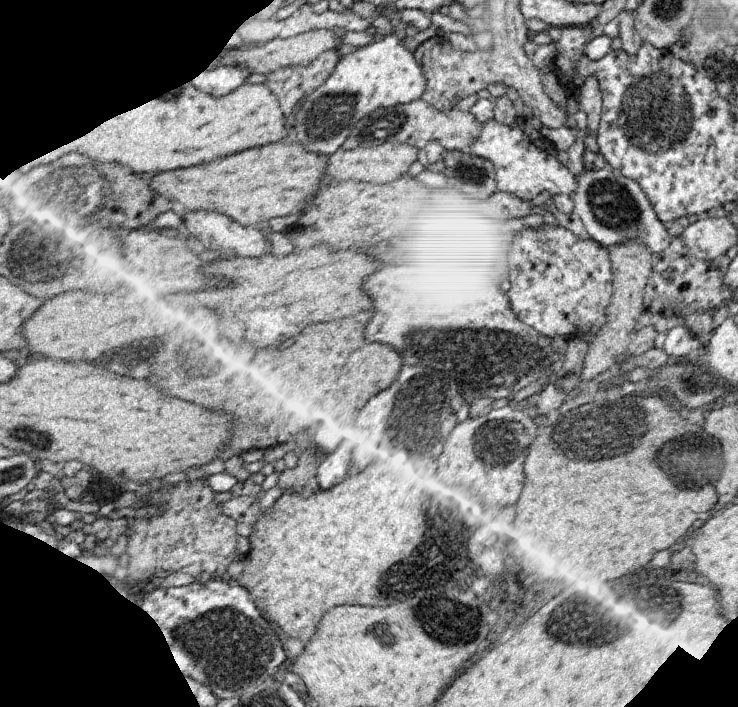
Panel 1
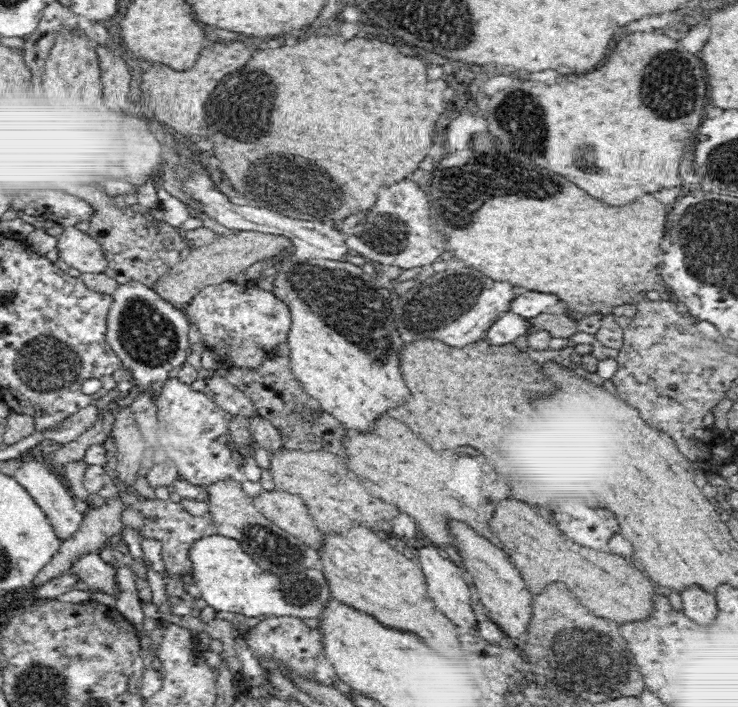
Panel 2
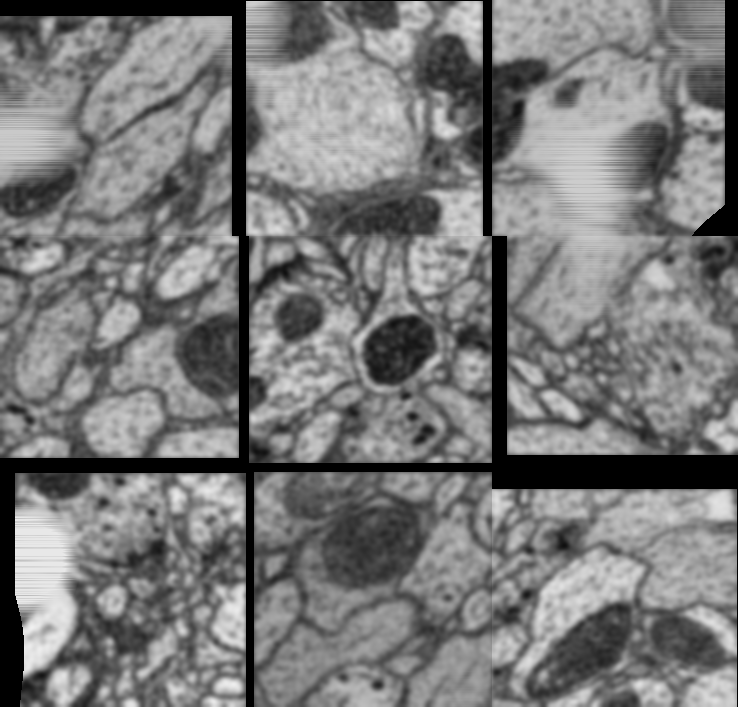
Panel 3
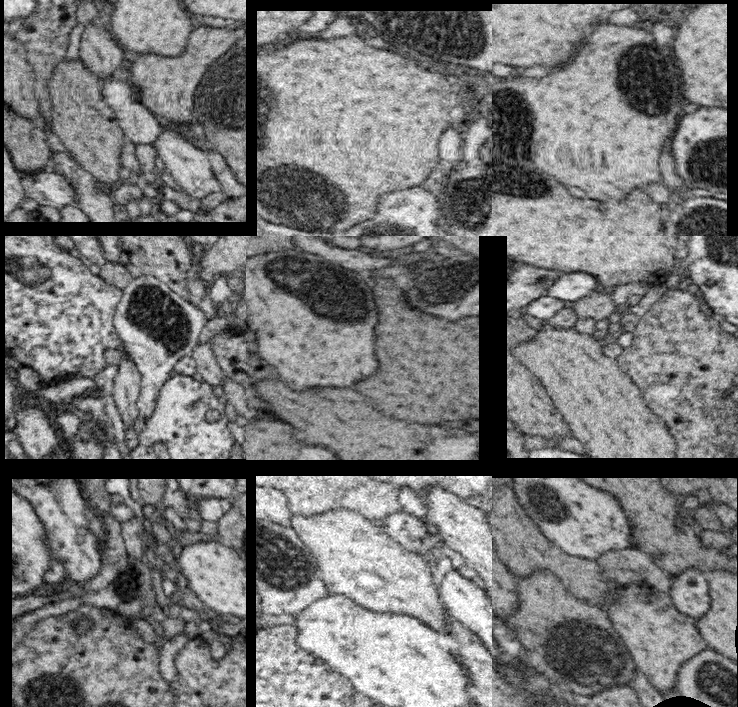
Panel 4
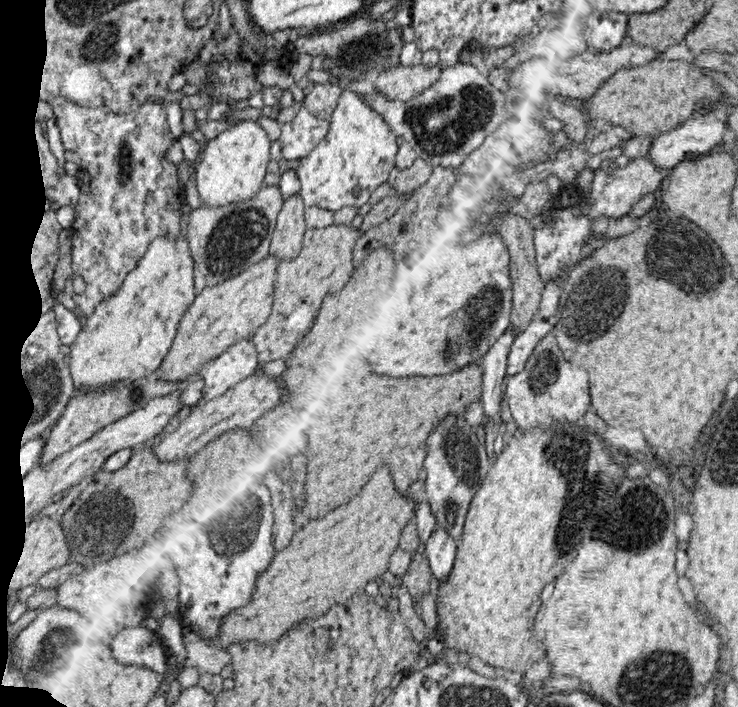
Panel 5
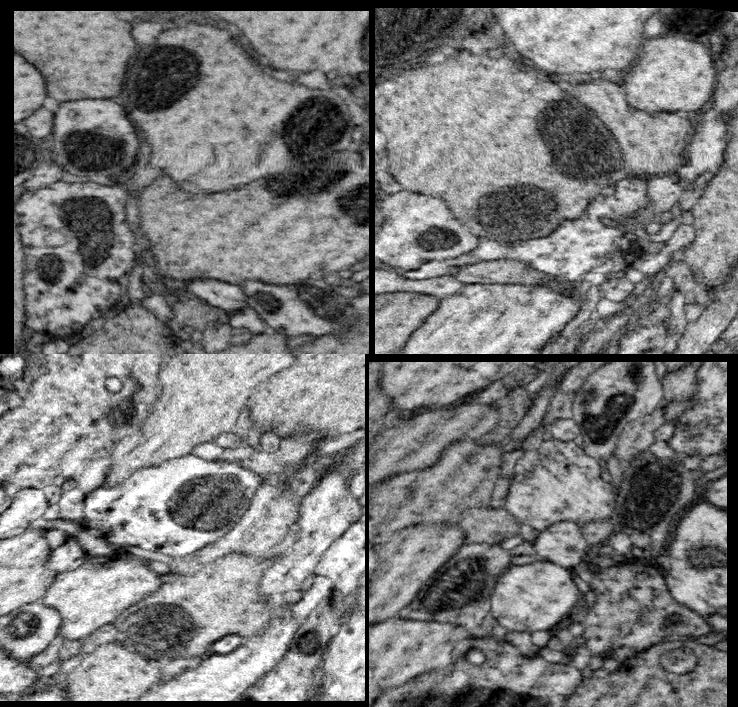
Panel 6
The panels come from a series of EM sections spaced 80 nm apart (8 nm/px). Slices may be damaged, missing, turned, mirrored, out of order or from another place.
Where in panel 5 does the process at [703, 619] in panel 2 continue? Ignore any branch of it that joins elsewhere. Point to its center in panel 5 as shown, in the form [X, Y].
[134, 645]

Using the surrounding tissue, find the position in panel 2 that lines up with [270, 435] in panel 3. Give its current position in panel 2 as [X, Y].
[32, 253]

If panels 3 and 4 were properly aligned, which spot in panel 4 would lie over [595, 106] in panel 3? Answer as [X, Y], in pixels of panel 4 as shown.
[601, 143]

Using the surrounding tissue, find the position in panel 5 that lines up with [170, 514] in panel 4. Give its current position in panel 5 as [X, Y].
[293, 121]

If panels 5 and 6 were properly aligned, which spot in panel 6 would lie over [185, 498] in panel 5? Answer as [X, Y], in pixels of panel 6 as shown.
[210, 566]

